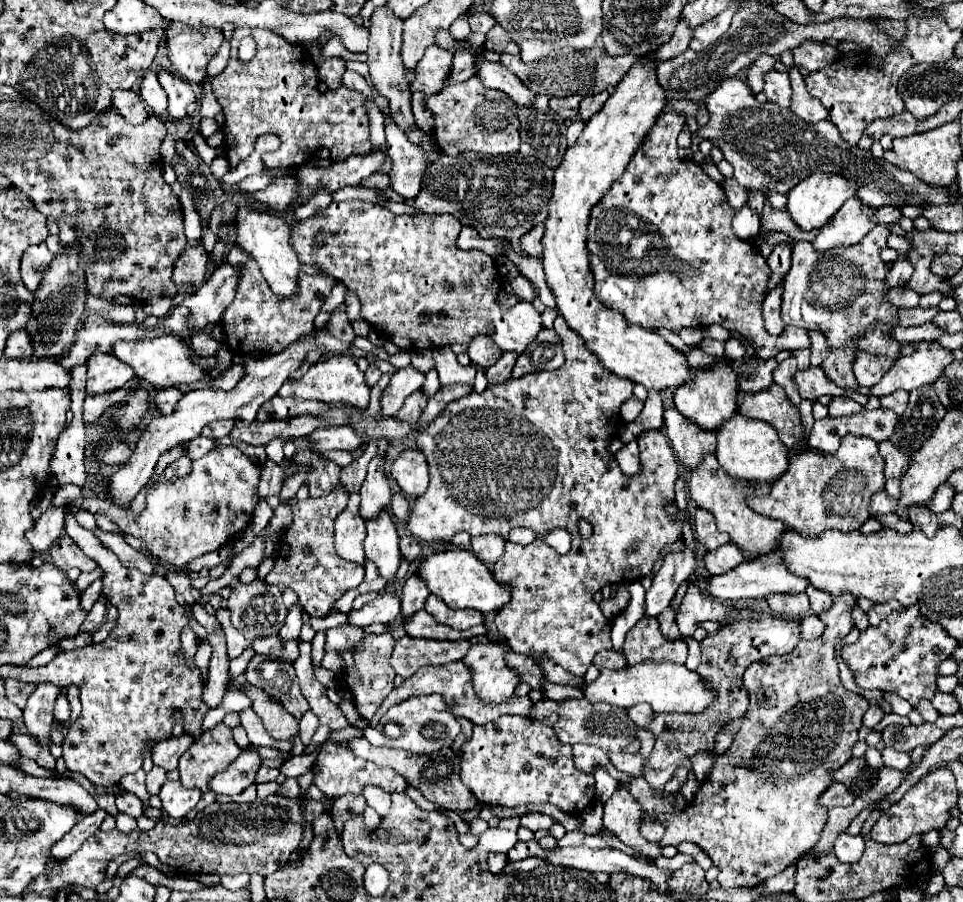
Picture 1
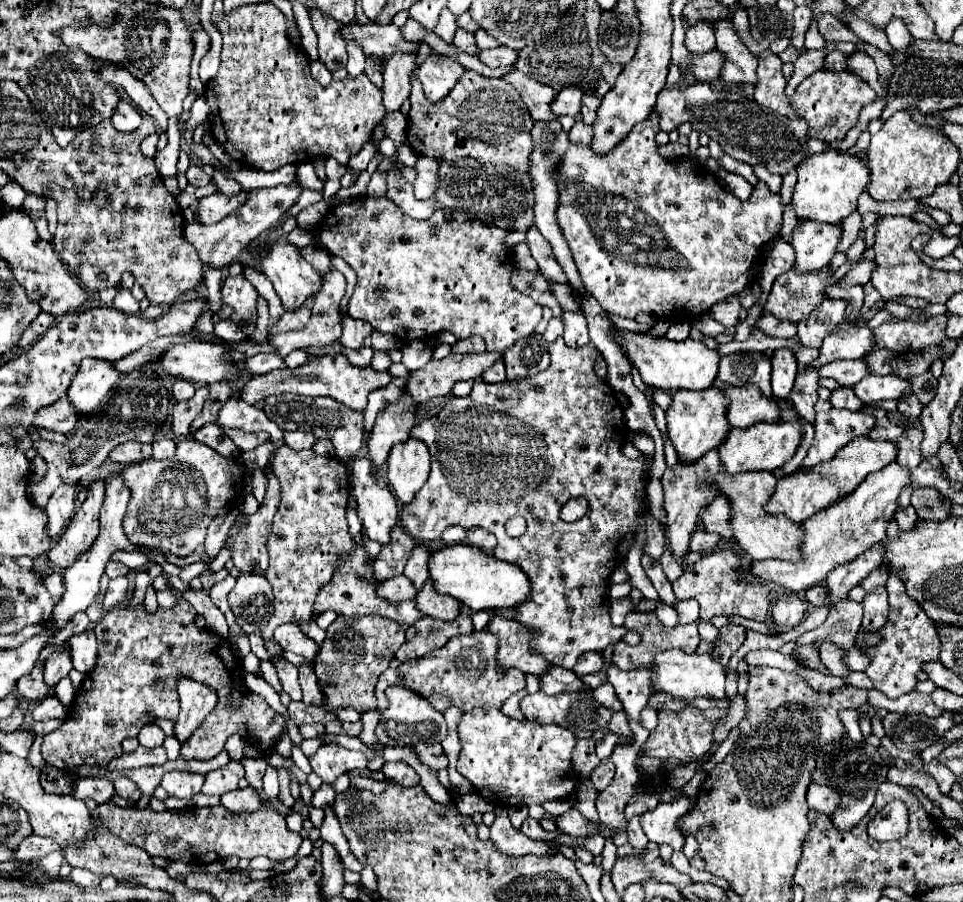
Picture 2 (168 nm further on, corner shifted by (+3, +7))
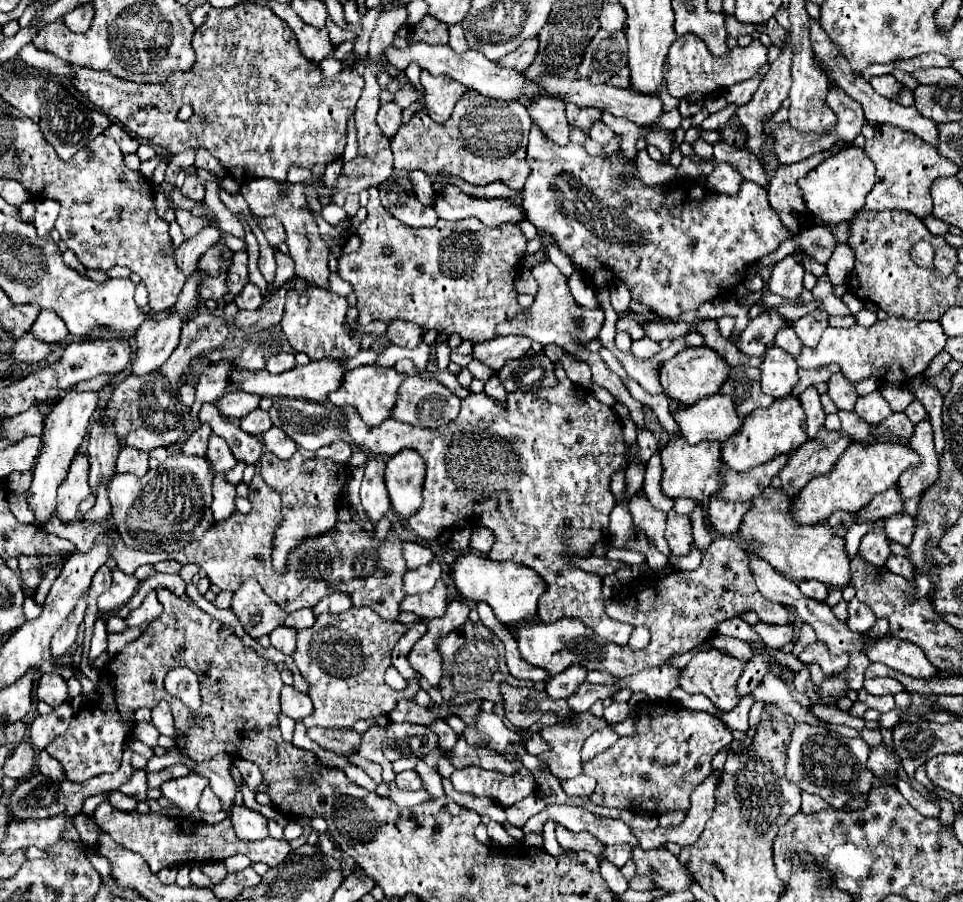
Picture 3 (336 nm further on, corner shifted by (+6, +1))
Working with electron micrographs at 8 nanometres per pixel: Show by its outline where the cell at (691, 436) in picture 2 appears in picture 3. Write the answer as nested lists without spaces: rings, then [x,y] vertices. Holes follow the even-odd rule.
[[[682,436],[678,440],[670,440],[666,448],[660,450],[662,458],[662,494],[668,498],[690,498],[694,502],[702,502],[716,494],[724,486],[724,474],[728,466],[720,458],[720,442],[700,442],[688,444]]]

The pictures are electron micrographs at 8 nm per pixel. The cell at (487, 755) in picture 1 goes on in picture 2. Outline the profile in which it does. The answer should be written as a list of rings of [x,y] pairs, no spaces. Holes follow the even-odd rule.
[[[497,708],[469,710],[458,725],[461,754],[457,770],[477,788],[491,790],[497,798],[531,804],[545,800],[563,800],[575,792],[577,774],[571,766],[571,754],[577,744],[571,730],[545,726],[531,720],[515,720]]]

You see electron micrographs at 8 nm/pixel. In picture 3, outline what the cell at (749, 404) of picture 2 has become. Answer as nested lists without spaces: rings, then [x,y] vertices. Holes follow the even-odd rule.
[[[720,394],[708,396],[684,410],[676,410],[674,420],[688,444],[698,444],[700,440],[724,442],[736,434],[742,424],[732,400]]]

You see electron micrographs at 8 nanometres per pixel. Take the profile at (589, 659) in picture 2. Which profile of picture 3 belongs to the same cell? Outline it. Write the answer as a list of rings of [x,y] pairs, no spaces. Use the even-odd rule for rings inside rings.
[[[578,664],[576,666],[570,666],[566,668],[564,672],[552,676],[548,682],[546,682],[546,694],[552,698],[552,700],[558,700],[558,698],[570,698],[576,688],[584,682],[586,678],[586,668],[580,668]]]

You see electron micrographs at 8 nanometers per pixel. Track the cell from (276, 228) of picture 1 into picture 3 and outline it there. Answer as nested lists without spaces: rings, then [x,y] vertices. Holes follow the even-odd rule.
[[[308,288],[306,292],[310,296],[310,302],[306,306],[298,304],[300,294],[296,290],[288,292],[288,296],[286,296],[286,308],[284,308],[280,326],[282,326],[286,342],[292,346],[292,350],[306,352],[310,356],[310,360],[322,360],[324,356],[346,356],[346,358],[356,356],[362,348],[360,348],[360,338],[350,334],[344,324],[344,316],[348,310],[346,298],[332,294],[330,290]]]

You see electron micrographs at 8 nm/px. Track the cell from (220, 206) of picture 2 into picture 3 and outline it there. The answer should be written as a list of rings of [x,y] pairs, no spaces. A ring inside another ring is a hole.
[[[204,228],[192,240],[182,242],[182,246],[176,250],[176,264],[180,270],[184,270],[186,278],[194,274],[200,256],[218,240],[220,240],[220,234],[216,234],[216,228]]]

